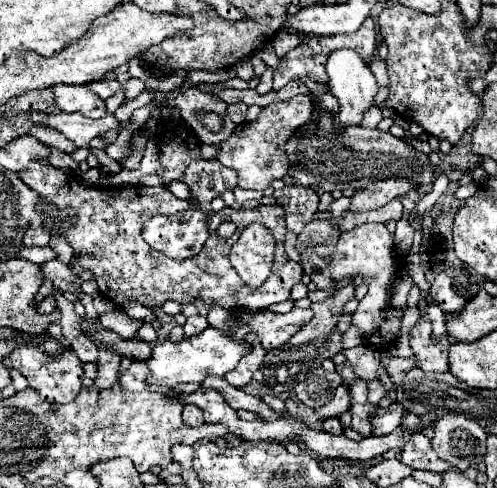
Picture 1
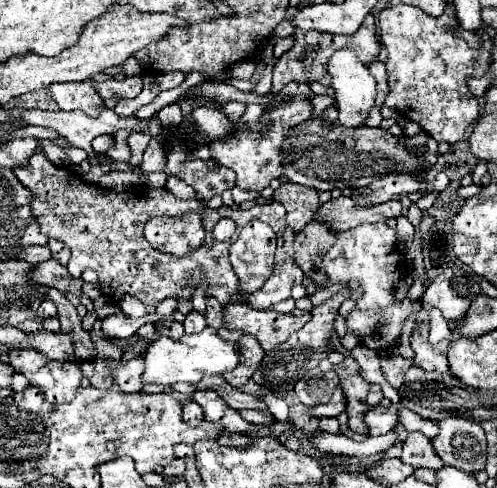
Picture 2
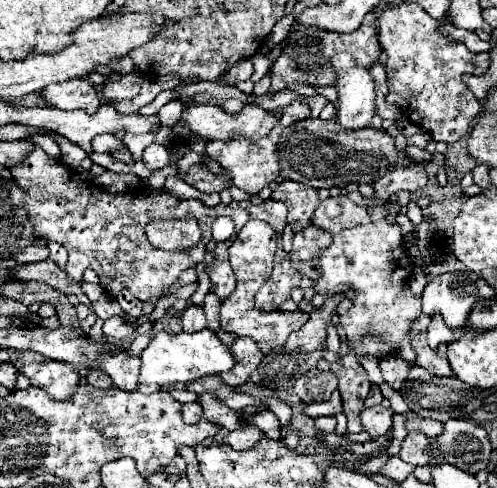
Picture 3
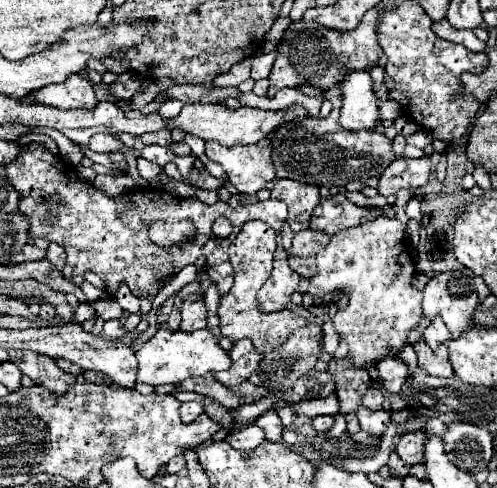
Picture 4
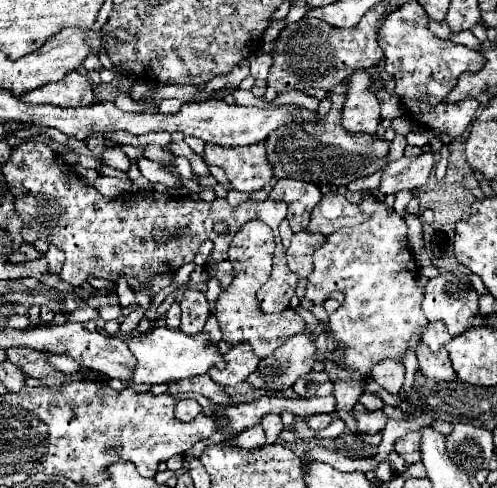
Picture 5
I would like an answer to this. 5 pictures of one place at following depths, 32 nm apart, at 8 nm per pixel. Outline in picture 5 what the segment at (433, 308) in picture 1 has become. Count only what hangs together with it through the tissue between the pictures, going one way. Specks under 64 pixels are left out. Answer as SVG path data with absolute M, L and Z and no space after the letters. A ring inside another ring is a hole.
M440 322L428 324L426 332L422 334L422 342L428 344L428 348L430 348L432 352L438 352L438 350L442 348L442 344L446 344L446 342L450 342L450 340L452 340L452 336L448 334L448 330L446 330Z

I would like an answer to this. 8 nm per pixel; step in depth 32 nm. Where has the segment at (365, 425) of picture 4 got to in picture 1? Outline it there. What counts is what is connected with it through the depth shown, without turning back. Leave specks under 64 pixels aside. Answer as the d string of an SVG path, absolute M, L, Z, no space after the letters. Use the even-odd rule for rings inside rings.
M394 402L388 408L378 408L378 414L372 418L374 434L376 436L390 434L394 428L398 428L402 424L404 414L406 414L406 408L402 404L398 404L398 402Z

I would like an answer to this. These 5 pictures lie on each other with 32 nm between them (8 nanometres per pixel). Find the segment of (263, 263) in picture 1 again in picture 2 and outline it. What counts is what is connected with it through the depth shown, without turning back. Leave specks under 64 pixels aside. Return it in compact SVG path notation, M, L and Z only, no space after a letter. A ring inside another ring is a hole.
M252 220L242 228L238 240L230 246L230 262L232 262L232 268L234 268L236 276L240 278L240 288L242 290L252 294L252 292L256 292L258 286L264 284L264 280L272 272L274 250L276 250L276 234L272 232L272 228L268 224L264 224L260 220Z

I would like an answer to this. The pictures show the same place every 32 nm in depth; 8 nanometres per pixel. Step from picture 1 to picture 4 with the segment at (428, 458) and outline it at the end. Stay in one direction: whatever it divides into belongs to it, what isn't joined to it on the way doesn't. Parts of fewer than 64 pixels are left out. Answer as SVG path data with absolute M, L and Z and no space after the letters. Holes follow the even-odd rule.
M408 432L396 446L396 454L406 460L406 464L424 464L424 432Z

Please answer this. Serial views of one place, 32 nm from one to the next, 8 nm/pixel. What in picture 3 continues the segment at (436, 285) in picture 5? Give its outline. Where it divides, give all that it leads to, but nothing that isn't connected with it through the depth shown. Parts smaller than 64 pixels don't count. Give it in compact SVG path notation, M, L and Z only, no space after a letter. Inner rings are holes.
M470 270L444 272L426 284L422 294L422 310L426 314L440 312L450 330L464 328L472 304L478 300L478 276Z

